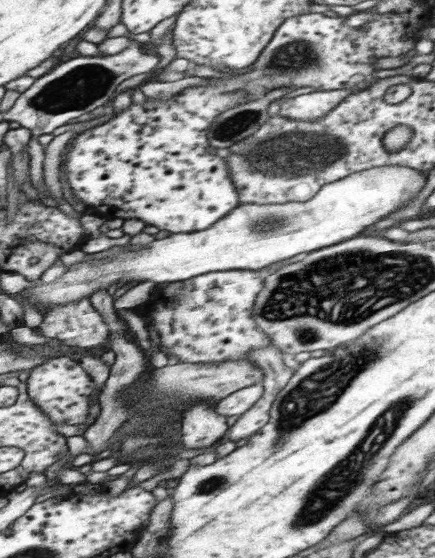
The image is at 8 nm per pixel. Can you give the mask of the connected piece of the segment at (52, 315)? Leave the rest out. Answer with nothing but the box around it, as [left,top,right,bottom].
[39,298,110,348]

